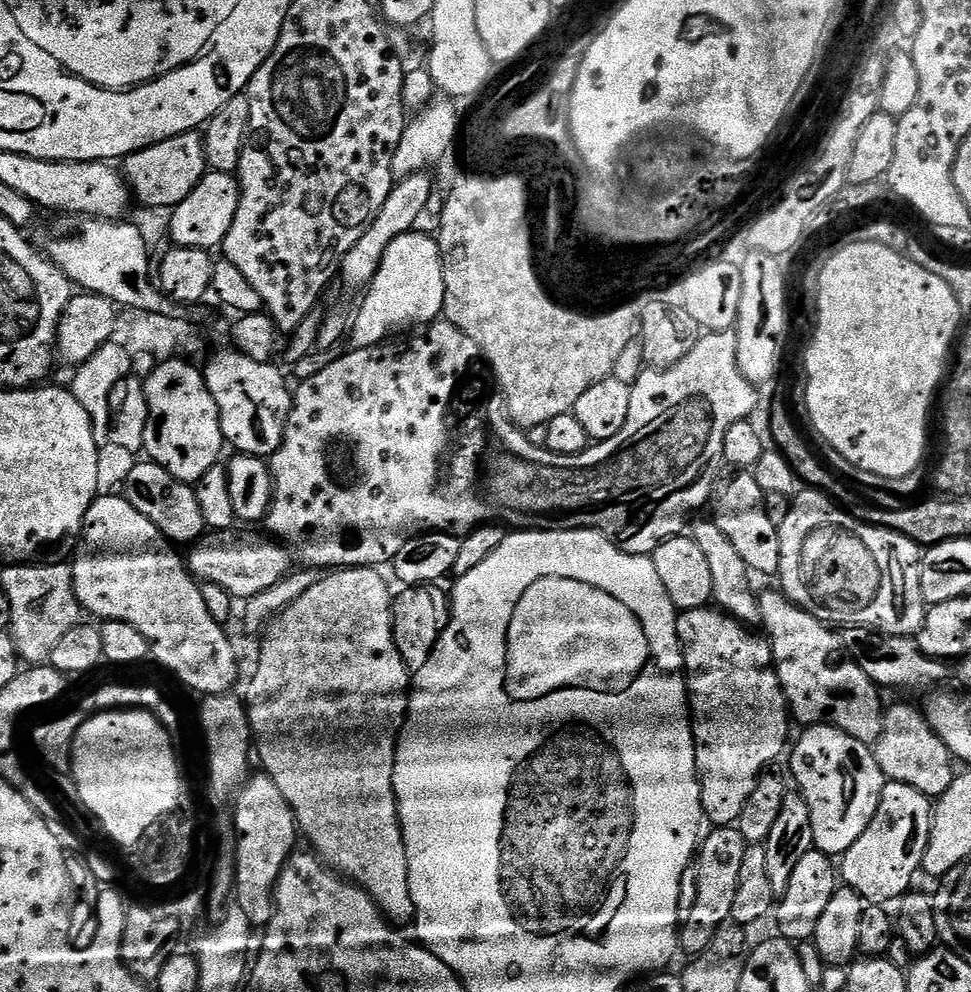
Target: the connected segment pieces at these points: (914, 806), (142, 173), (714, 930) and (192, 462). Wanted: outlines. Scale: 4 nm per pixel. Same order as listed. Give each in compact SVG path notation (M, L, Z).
M902 782L885 783L870 826L862 830L862 838L858 838L839 861L838 872L843 883L872 906L888 906L891 900L899 901L913 887L916 872L918 876L921 871L926 842L930 838L933 807L933 801L914 790L914 786Z
M199 131L178 134L154 146L143 148L141 152L125 156L122 161L122 175L128 182L135 203L137 200L148 208L175 208L191 194L194 186L198 186L207 171L209 167L206 162L204 138Z
M716 826L711 829L712 833L703 837L702 843L698 848L698 855L694 860L694 867L697 870L697 898L695 899L694 908L690 912L690 918L681 923L678 928L678 948L681 953L685 952L685 957L691 958L702 954L702 950L706 950L706 946L710 946L710 938L714 938L714 934L718 934L718 926L729 923L732 918L732 907L734 906L734 898L738 894L738 874L742 874L742 858L746 858L746 850L750 845L745 842L740 833L739 827L736 826Z
M180 359L159 361L156 369L143 381L146 402L149 403L143 451L151 463L174 474L176 480L195 485L202 474L221 459L220 451L226 448L226 441L218 406L206 386L203 371Z

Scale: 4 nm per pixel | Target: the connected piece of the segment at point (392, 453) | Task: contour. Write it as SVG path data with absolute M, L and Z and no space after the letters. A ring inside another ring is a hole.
M440 318L435 323L429 324L419 334L413 338L409 344L392 344L393 342L383 342L374 345L368 349L352 348L348 353L340 354L336 361L332 362L326 370L319 371L314 375L314 378L309 380L301 380L295 385L294 395L292 397L292 409L288 415L286 422L286 430L284 431L284 441L282 446L270 457L270 467L272 470L272 505L266 517L266 525L268 524L267 531L271 533L277 541L283 542L294 553L295 559L300 560L308 568L324 568L320 570L339 570L342 568L367 568L369 566L381 566L380 564L391 565L395 561L398 550L402 550L402 546L406 546L406 542L410 538L420 535L421 532L450 532L453 534L467 534L473 528L479 528L482 524L489 522L499 522L501 525L509 526L508 524L516 524L517 529L520 530L563 530L566 528L590 528L594 532L601 532L606 539L614 542L614 546L618 546L626 554L634 554L635 556L651 556L653 550L662 542L666 542L672 536L681 535L689 527L690 519L688 515L691 512L696 512L704 503L711 501L714 496L714 489L718 484L718 477L721 475L720 468L724 464L724 443L726 442L726 430L730 426L734 426L734 422L739 420L749 419L753 414L752 411L756 408L756 392L757 389L747 380L742 373L740 367L736 365L738 362L738 342L736 341L735 331L729 330L727 332L710 332L701 335L700 340L692 350L676 365L669 368L658 369L656 367L649 367L640 373L637 380L631 384L632 393L630 394L630 414L626 417L626 426L622 426L622 430L618 434L614 434L614 438L606 438L599 442L593 443L585 452L577 456L559 456L553 452L548 451L547 448L536 444L532 440L528 440L529 433L525 429L519 428L512 419L508 417L508 410L504 406L504 393L500 391L499 387L494 383L493 377L490 375L489 369L483 363L476 364L476 360L481 359L480 347L469 338L462 330L458 330L458 326L454 326L446 318ZM464 400L465 416L459 416L458 413L452 412L452 404L460 404Z

